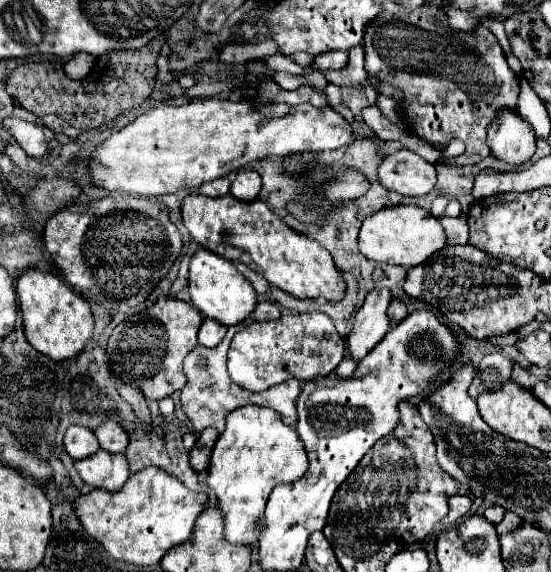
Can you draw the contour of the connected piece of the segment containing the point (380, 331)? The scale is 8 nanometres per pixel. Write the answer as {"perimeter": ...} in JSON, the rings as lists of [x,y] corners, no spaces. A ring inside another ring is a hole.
{"perimeter":[[[373,289],[367,293],[363,307],[357,311],[353,331],[349,333],[349,355],[359,361],[385,337],[391,327],[385,311],[393,295],[389,289]]]}

